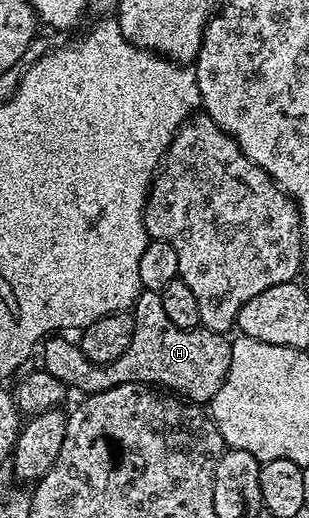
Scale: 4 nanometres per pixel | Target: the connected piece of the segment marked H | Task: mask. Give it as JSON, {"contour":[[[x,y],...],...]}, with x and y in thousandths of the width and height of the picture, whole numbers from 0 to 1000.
{"contour":[[[485,558],[450,568],[430,589],[427,606],[437,647],[424,654],[424,670],[411,670],[411,678],[398,678],[398,685],[385,685],[385,693],[372,693],[353,705],[304,705],[294,697],[252,695],[252,705],[236,712],[236,743],[262,757],[262,763],[330,759],[359,747],[385,747],[398,739],[437,739],[440,743],[518,747],[550,761],[628,778],[686,776],[709,747],[722,747],[728,726],[741,714],[748,701],[744,660],[718,645],[686,643],[680,635],[660,631],[631,635],[566,631],[566,624],[553,624],[553,616],[540,616],[540,608],[528,600],[521,568]]]}

